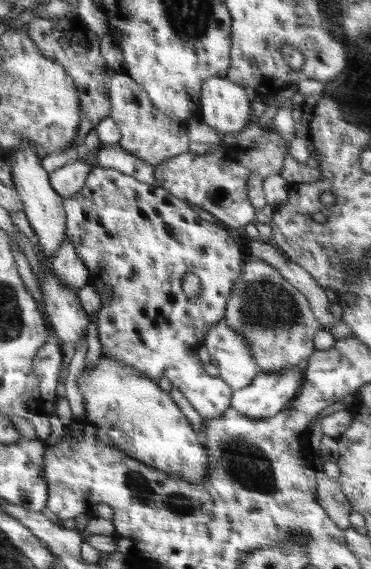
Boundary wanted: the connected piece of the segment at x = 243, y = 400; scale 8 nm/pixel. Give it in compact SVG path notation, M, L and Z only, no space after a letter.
M305 364L273 373L260 373L243 389L234 391L231 406L250 418L270 418L292 400L305 383Z

